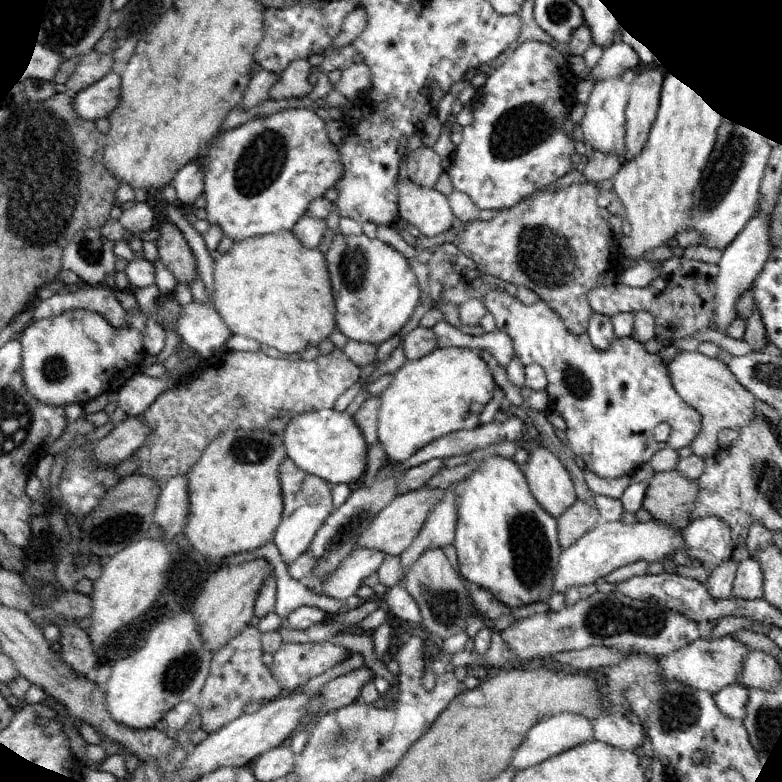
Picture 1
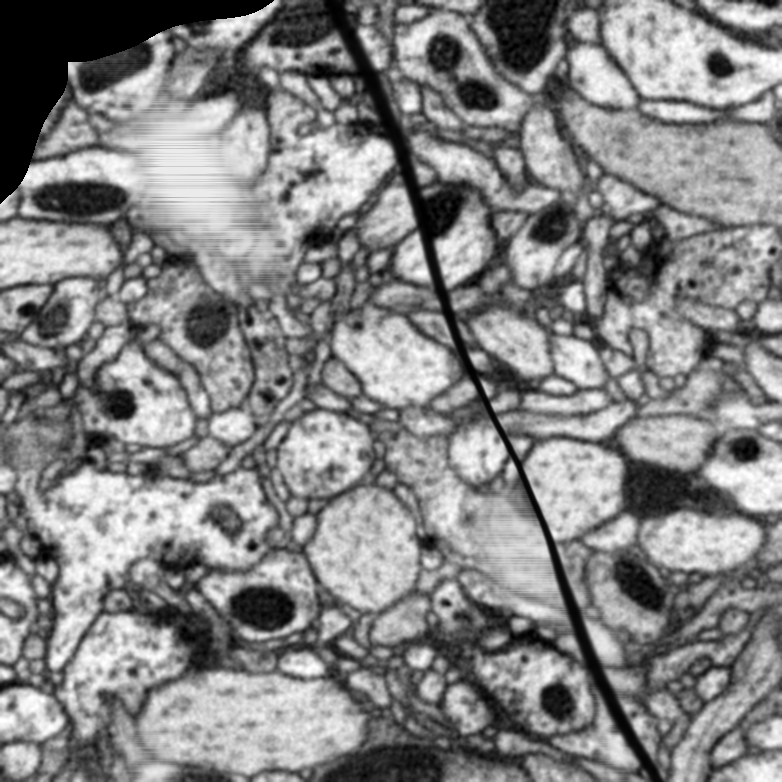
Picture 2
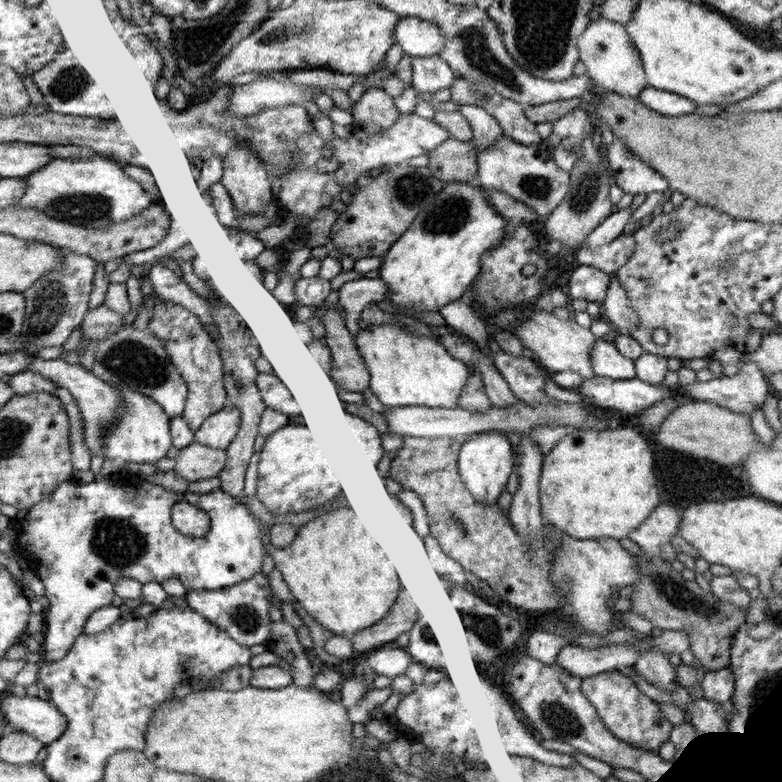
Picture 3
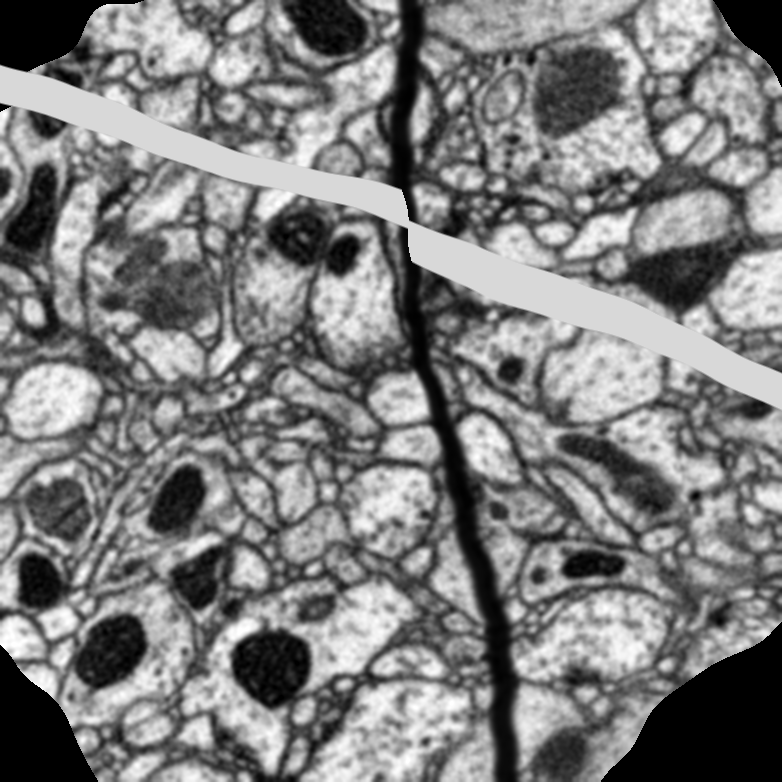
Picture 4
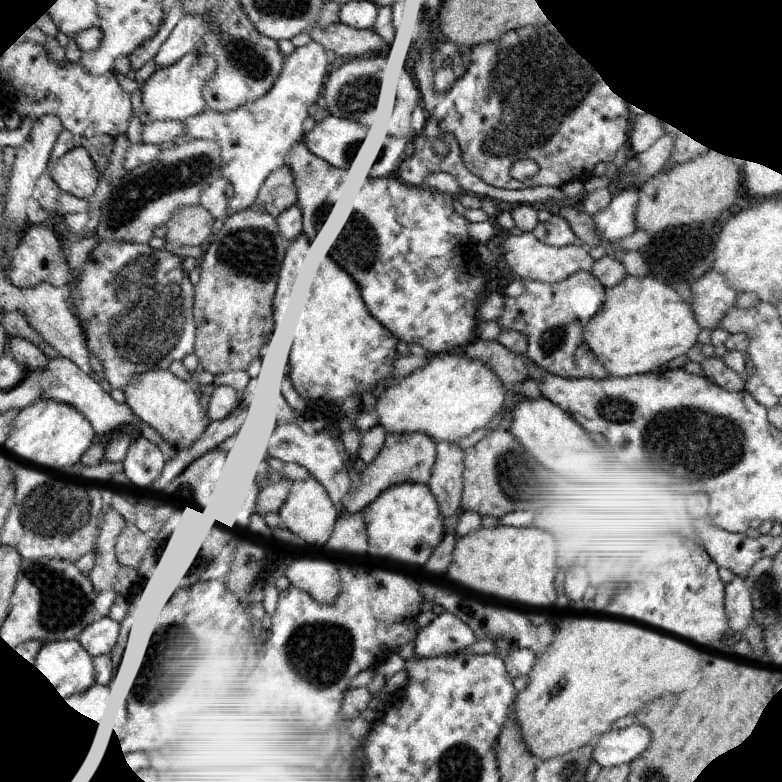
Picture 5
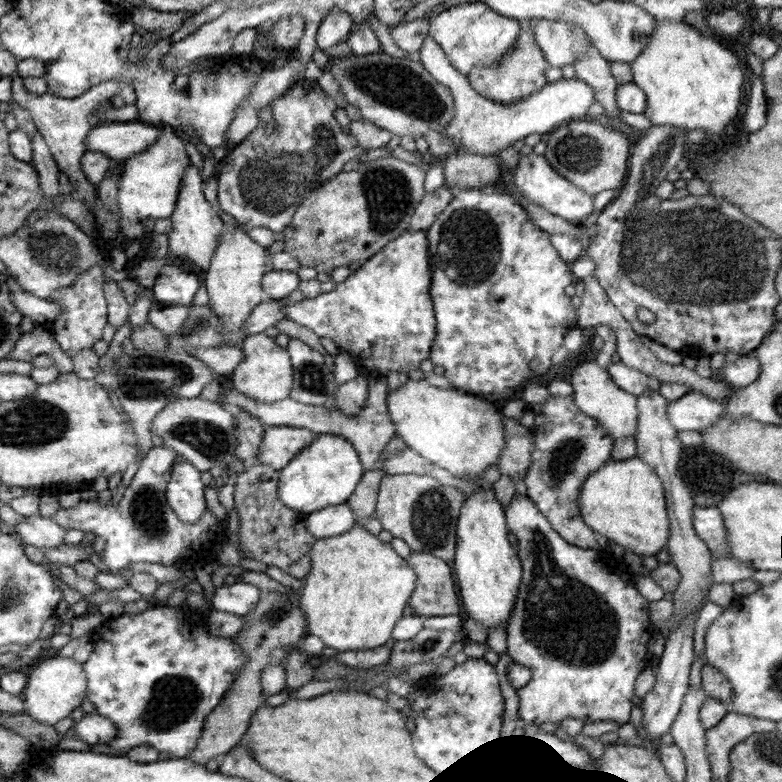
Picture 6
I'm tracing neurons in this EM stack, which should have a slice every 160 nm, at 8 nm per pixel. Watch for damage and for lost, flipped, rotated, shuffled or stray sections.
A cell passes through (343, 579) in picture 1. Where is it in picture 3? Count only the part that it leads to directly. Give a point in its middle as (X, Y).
(607, 362)

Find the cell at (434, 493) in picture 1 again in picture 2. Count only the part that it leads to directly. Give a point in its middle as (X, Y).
(522, 343)

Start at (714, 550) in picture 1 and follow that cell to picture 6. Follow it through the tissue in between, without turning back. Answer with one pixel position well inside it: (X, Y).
(471, 34)

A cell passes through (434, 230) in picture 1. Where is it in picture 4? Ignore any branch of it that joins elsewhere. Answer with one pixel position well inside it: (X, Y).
(296, 484)

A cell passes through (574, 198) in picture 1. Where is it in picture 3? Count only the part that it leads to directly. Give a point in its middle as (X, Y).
(188, 345)

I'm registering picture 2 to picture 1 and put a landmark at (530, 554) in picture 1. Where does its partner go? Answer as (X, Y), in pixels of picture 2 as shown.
(453, 199)

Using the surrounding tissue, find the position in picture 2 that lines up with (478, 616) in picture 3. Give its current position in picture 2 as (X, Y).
(481, 616)

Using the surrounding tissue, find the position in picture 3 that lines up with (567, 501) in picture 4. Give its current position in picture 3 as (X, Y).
(517, 579)

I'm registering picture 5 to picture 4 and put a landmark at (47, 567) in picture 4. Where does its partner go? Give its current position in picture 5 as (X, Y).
(69, 580)

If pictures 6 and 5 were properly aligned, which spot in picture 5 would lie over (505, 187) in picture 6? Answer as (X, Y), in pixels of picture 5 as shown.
(323, 167)

